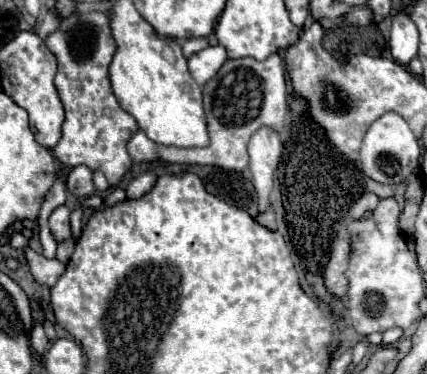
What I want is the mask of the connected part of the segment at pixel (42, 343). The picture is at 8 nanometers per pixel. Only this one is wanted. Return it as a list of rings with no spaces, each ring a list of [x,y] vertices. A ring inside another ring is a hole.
[[[43,325],[33,327],[33,331],[31,331],[31,347],[41,355],[49,349],[49,339],[47,339],[47,335],[43,331]]]

